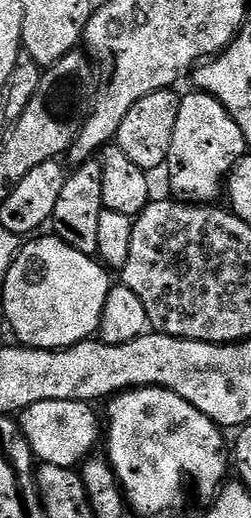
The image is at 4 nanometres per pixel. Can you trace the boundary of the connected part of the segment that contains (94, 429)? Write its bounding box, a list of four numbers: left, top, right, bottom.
[20,401,100,469]

